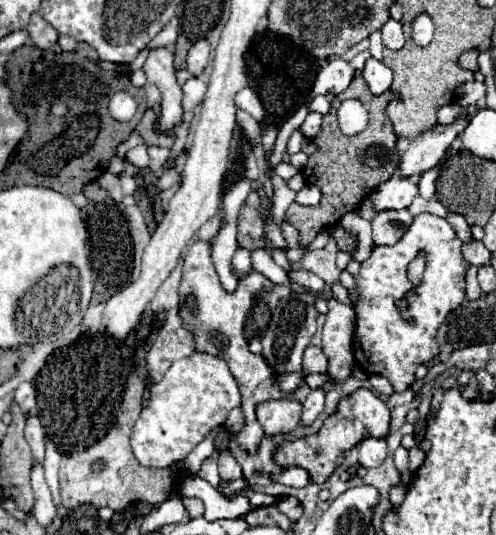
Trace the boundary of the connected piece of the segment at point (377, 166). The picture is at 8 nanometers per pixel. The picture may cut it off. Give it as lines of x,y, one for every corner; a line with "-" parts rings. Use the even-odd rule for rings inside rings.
357,75
351,85
343,91
341,97
335,99
333,109
329,115
325,115
325,121
321,125
321,131
313,139
317,145
317,151
309,155
307,159
307,173
305,167
301,169
305,183
317,185
321,189
321,201
315,207
301,207
301,205
291,205
287,209
287,221
299,231
299,241
303,245
311,245
315,235
321,231
321,227
333,227
339,223
339,219
349,213
357,211
359,205
369,197
369,193
385,183
399,167
399,155
397,155
397,137
393,135
391,121
385,115
385,107
389,101
397,99
397,93
385,91
383,95
373,95
361,75
-
341,99
359,99
367,111
369,111
369,125
363,133
347,137
339,131
337,127
337,105

